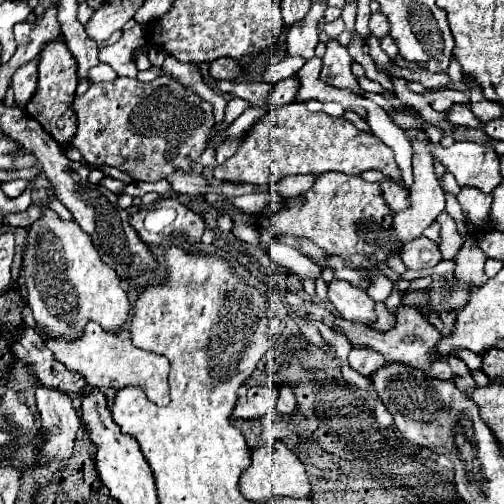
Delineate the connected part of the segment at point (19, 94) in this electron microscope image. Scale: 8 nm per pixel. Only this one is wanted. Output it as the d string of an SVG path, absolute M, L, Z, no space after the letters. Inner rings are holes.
M30 61L22 67L16 69L16 73L12 75L12 91L14 91L14 99L16 103L20 105L26 105L28 99L34 95L34 89L36 89L36 65L38 61Z

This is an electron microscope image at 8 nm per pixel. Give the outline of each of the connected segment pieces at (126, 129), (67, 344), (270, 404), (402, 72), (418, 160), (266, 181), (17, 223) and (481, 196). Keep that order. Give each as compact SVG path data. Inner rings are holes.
M160 75L150 83L138 79L118 77L110 83L90 83L84 95L76 95L72 103L76 111L76 137L72 137L72 147L76 147L88 165L108 165L128 173L134 181L160 181L172 175L176 169L190 171L192 163L204 153L210 139L214 117L212 105L202 101L196 93L184 91L184 87L168 75Z
M88 323L84 325L84 331L80 337L76 339L62 339L62 337L46 337L44 333L40 333L44 337L44 345L54 353L54 357L64 363L70 371L76 371L84 377L86 385L90 387L100 387L100 389L106 389L106 387L114 387L114 389L120 389L124 385L144 385L146 389L146 395L150 401L154 401L158 407L164 407L170 403L170 391L168 391L168 371L170 371L170 363L166 357L158 355L158 353L152 353L152 351L144 351L144 349L138 349L132 345L132 341L122 335L122 333L112 333L112 331L104 331L98 323Z
M264 385L264 387L248 387L236 401L232 417L236 419L258 419L272 411L276 411L278 401L278 387Z
M394 67L392 73L398 75L398 77L406 77L408 81L420 81L426 89L432 89L432 87L448 87L448 83L450 83L448 73L428 73L428 71L414 73L410 69L400 69L400 67Z
M414 141L412 147L414 147L414 163L412 163L412 167L414 167L414 185L412 185L412 189L410 189L410 207L406 207L406 209L400 211L400 213L394 213L394 219L392 219L392 227L394 227L394 233L396 233L398 241L410 241L410 239L414 239L414 237L420 237L422 231L424 231L428 225L432 225L432 223L436 221L436 217L438 217L438 215L444 211L444 207L446 207L446 195L444 195L444 191L440 189L440 183L438 183L438 179L436 179L432 159L426 161L428 157L424 157L424 155L428 155L424 143L422 143L422 141Z
M290 103L276 111L268 111L244 137L238 151L214 169L214 179L238 181L252 185L268 185L288 175L320 175L324 171L342 171L360 175L366 169L378 169L390 179L400 179L402 171L394 161L394 151L370 131L360 131L344 117L332 117L324 111L310 113L302 103ZM292 107L302 107L292 111Z
M28 207L24 213L10 213L6 215L6 225L8 227L30 227L38 217L40 217L40 207Z
M462 187L456 195L464 215L468 217L468 223L472 223L476 229L484 229L492 223L490 219L490 207L492 207L492 193L484 193L476 187Z

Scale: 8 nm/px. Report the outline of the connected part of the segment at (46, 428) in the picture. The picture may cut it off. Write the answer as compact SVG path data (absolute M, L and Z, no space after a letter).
M36 385L36 407L42 415L42 431L46 441L42 445L44 455L58 465L66 465L72 455L76 441L76 431L80 429L80 419L72 407L72 395L54 387Z

